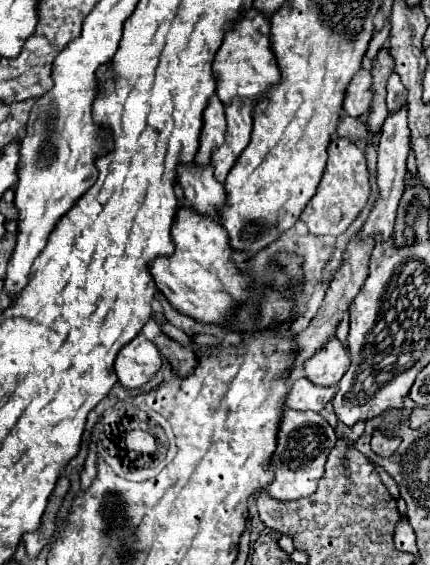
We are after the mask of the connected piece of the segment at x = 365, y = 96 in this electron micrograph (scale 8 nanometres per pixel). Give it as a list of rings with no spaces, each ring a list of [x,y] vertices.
[[[359,70],[355,74],[355,78],[351,80],[349,88],[347,88],[347,96],[345,96],[345,112],[349,116],[363,116],[369,112],[369,106],[373,102],[373,74],[369,70]]]

